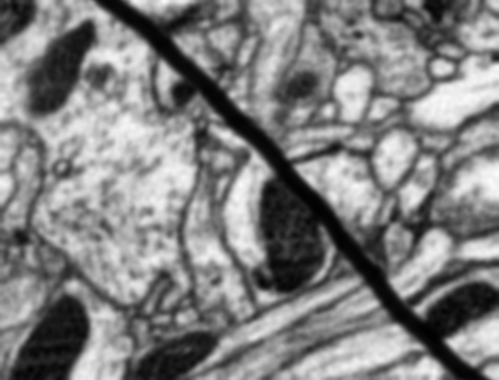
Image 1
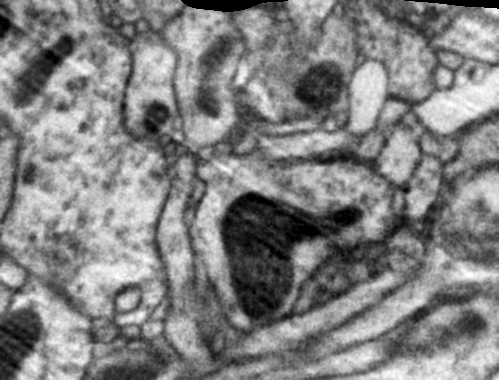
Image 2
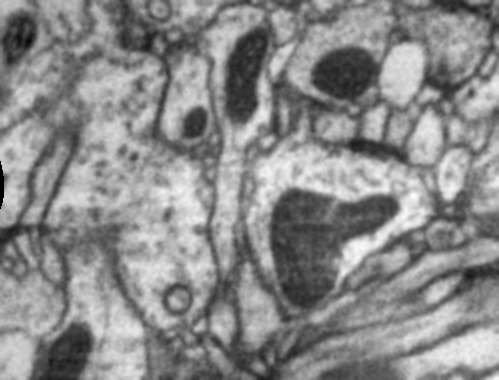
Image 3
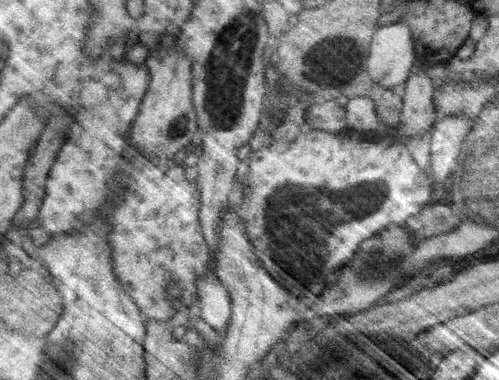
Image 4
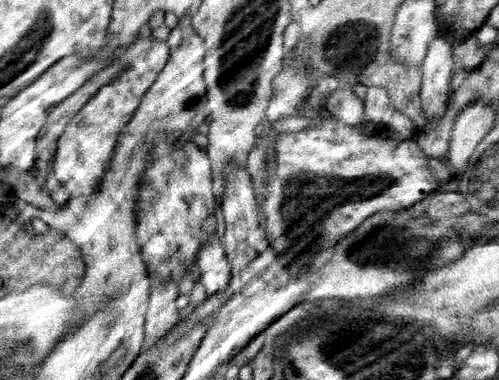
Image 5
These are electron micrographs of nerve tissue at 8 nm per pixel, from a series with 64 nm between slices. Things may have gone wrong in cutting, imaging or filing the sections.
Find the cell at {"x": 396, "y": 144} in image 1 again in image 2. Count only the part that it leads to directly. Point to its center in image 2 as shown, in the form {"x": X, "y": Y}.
{"x": 401, "y": 160}

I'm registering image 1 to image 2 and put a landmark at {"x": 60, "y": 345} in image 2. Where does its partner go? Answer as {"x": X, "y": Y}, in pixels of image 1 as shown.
{"x": 106, "y": 341}

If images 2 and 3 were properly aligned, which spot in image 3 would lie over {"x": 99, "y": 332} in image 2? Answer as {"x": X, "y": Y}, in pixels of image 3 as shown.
{"x": 152, "y": 339}

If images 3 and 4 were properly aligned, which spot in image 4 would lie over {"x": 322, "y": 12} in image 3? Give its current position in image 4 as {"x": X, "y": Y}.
{"x": 310, "y": 2}

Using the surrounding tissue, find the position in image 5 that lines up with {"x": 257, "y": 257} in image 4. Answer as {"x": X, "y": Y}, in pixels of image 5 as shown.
{"x": 262, "y": 235}

